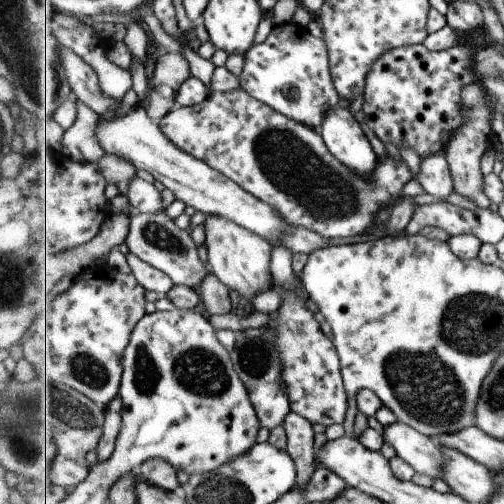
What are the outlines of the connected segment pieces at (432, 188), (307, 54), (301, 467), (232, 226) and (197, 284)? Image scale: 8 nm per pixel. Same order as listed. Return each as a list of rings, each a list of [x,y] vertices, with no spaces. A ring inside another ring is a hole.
[[[443,152],[421,158],[416,179],[427,193],[437,198],[449,198],[456,192],[449,162]]]
[[[295,22],[274,25],[269,38],[252,46],[245,55],[241,86],[251,96],[271,105],[301,124],[320,130],[329,111],[339,106],[339,92],[330,70],[330,53],[323,37],[316,37],[308,26]]]
[[[291,411],[282,424],[288,438],[288,451],[298,469],[298,484],[309,484],[315,469],[315,433],[309,420]]]
[[[207,215],[203,224],[207,262],[223,284],[227,284],[231,290],[237,290],[246,299],[252,299],[259,292],[271,289],[271,280],[274,280],[271,270],[274,245],[270,241],[225,216]]]
[[[164,210],[157,214],[132,213],[129,226],[125,244],[131,253],[143,262],[169,274],[175,285],[189,286],[196,290],[201,287],[203,280],[209,274],[209,268],[207,268],[207,264],[203,264],[203,260],[199,256],[192,233],[176,226],[173,218],[167,216]]]

